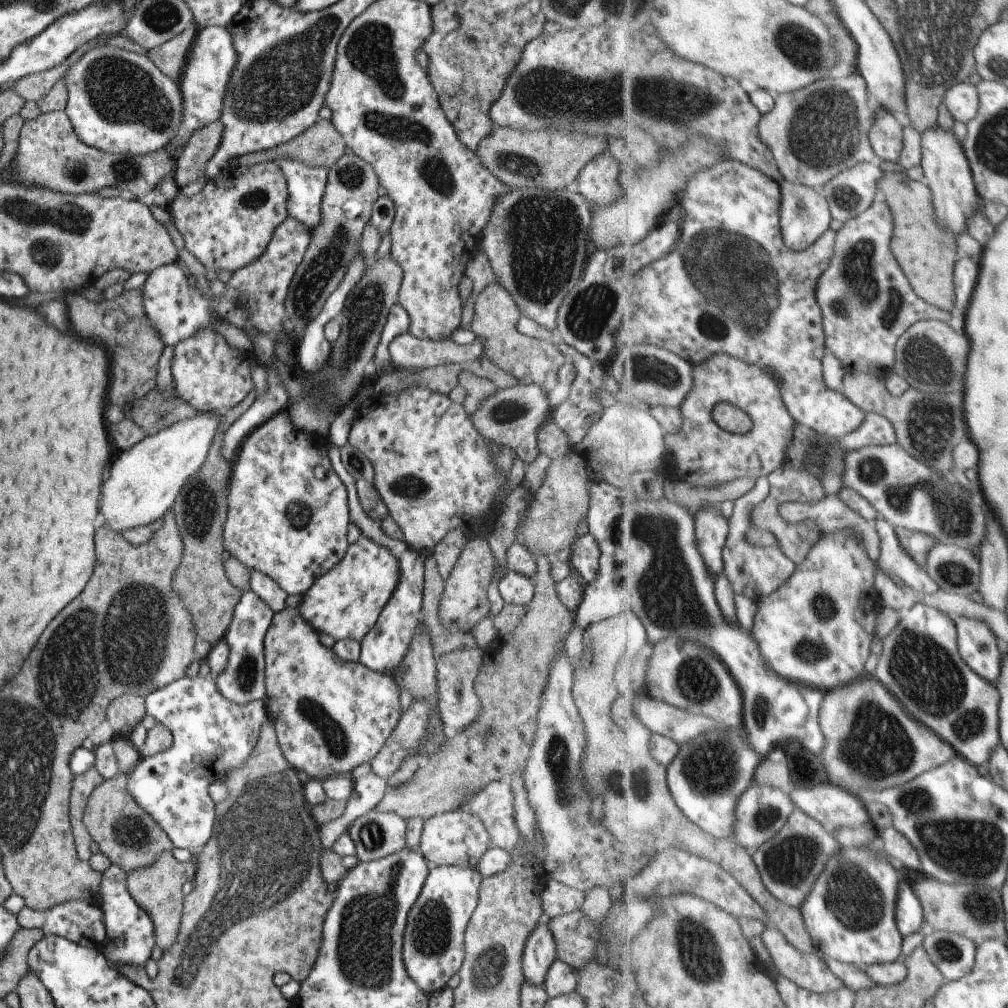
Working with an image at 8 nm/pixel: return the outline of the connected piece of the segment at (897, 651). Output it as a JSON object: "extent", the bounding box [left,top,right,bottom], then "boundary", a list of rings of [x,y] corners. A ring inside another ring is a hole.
{"extent":[875,600,1002,766],"boundary":[[[917,600],[901,617],[890,636],[883,640],[875,678],[879,679],[913,714],[925,722],[940,737],[951,743],[957,754],[965,757],[972,765],[983,766],[990,761],[994,750],[1001,744],[1000,705],[1002,694],[998,687],[977,674],[958,649],[958,628],[941,610],[927,606]]]}

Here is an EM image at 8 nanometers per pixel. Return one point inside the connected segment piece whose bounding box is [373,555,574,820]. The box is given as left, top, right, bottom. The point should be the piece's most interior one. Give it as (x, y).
(510, 681)

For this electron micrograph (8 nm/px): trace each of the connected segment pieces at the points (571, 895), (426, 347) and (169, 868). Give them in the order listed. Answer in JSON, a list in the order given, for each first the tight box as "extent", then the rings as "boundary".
[{"extent":[538,878,584,920],"boundary":[[[547,878],[544,887],[538,894],[545,920],[579,911],[583,895],[584,893],[580,888],[571,888]]]},{"extent":[386,332,483,372],"boundary":[[[408,332],[394,336],[386,349],[393,368],[399,366],[411,372],[449,363],[466,365],[483,354],[481,342],[460,345],[450,339],[428,341],[415,338]]]},{"extent":[126,851,194,953],"boundary":[[[167,851],[158,854],[158,857],[155,857],[154,863],[138,869],[131,869],[126,874],[127,892],[129,892],[131,898],[141,908],[145,909],[145,912],[152,920],[154,941],[162,949],[163,953],[167,949],[170,949],[170,946],[176,939],[184,899],[181,893],[181,884],[185,881],[192,880],[194,869],[194,861],[178,861],[171,852]]]}]

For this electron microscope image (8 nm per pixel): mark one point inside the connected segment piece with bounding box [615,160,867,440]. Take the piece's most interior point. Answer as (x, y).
(731, 286)

